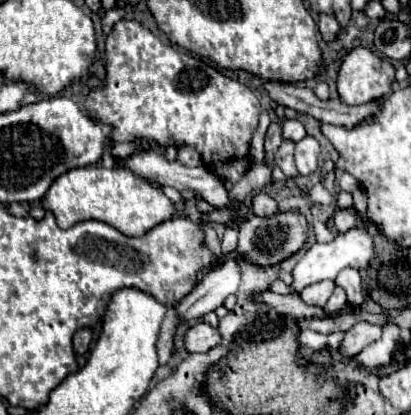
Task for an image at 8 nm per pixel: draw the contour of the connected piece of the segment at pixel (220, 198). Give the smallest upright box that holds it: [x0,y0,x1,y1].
[119,149,229,209]

